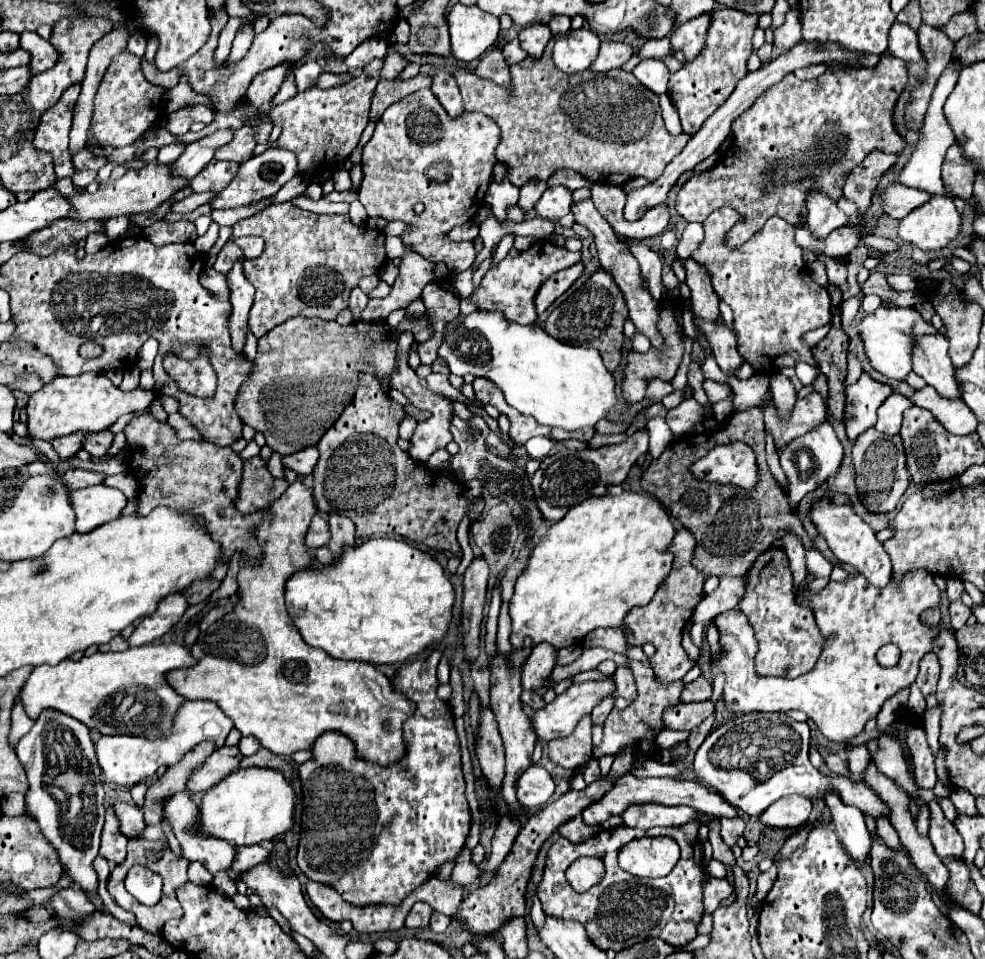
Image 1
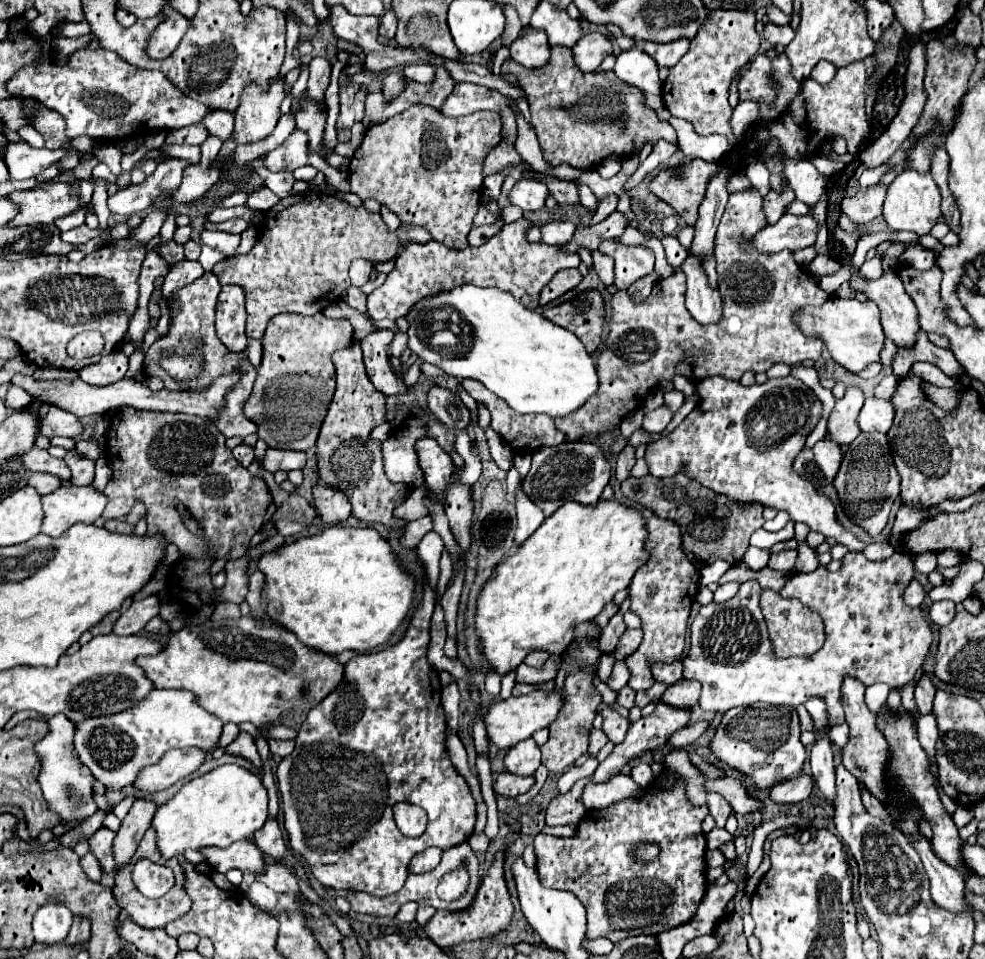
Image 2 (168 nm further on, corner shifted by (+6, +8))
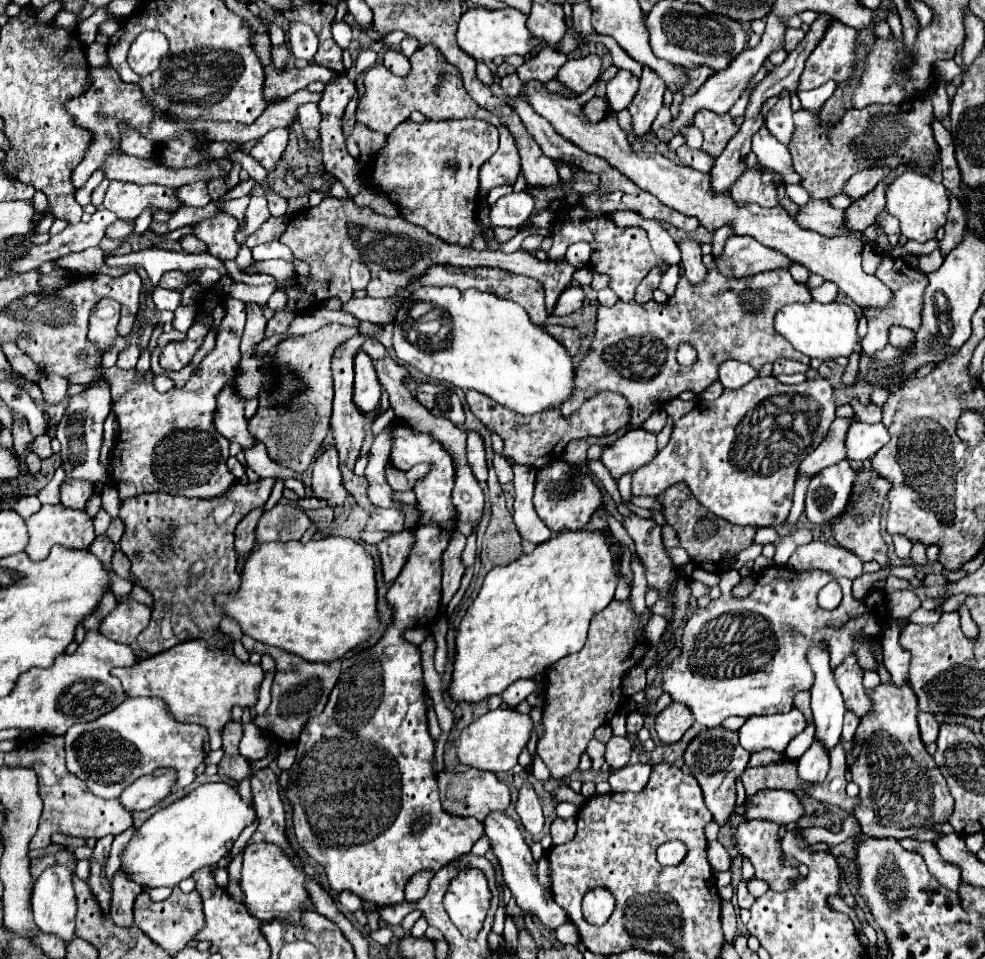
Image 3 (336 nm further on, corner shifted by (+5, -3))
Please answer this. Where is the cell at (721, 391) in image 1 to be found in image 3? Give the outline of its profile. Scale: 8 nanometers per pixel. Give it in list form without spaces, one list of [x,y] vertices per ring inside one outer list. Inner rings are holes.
[[[756,376],[752,382],[738,390],[724,390],[722,396],[714,402],[698,402],[692,412],[682,416],[674,424],[674,432],[666,448],[662,448],[650,464],[634,472],[632,492],[634,496],[658,496],[668,486],[686,482],[702,506],[732,524],[756,528],[780,526],[790,512],[798,466],[804,456],[820,446],[834,418],[834,388],[826,378],[810,376],[802,384],[786,386],[780,384],[774,376]],[[766,406],[774,406],[774,414],[768,414]]]

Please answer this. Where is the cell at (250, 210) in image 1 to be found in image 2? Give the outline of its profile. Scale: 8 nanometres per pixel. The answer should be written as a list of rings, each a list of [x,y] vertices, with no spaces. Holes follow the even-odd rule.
[[[261,187],[261,189],[251,191],[249,197],[247,197],[247,207],[249,207],[249,209],[257,209],[257,211],[267,211],[267,209],[271,209],[275,203],[279,203],[279,195],[273,193],[273,191],[267,189],[267,187]]]

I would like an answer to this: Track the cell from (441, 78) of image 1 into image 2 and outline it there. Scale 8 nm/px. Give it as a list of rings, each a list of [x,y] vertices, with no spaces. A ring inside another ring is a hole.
[[[415,63],[415,65],[407,65],[405,67],[405,77],[419,81],[419,83],[431,83],[431,79],[435,79],[435,67],[431,67],[431,63]]]

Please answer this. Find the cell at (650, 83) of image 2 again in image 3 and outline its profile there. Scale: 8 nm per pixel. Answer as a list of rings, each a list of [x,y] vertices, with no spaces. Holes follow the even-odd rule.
[[[618,70],[618,74],[606,84],[606,100],[614,112],[628,108],[638,90],[638,78],[634,78],[628,70]]]

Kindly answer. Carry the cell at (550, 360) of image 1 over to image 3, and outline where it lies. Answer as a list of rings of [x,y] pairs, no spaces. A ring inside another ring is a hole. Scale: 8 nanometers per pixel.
[[[456,286],[414,290],[404,298],[394,318],[392,342],[404,364],[418,368],[432,380],[478,390],[524,416],[558,408],[572,396],[574,366],[566,348],[544,328],[532,324],[518,304],[490,292],[458,290]]]

